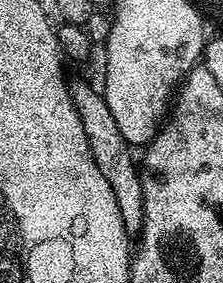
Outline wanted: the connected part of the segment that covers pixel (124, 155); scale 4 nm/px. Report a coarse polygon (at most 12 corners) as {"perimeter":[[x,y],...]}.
{"perimeter":[[68,84],[126,236],[140,236],[143,171],[100,90]]}

